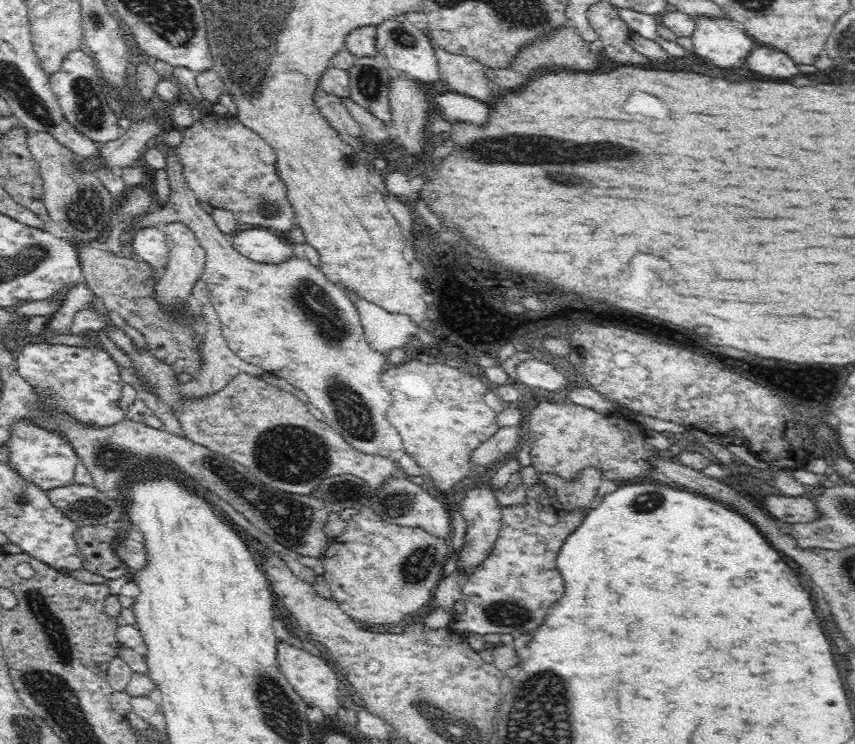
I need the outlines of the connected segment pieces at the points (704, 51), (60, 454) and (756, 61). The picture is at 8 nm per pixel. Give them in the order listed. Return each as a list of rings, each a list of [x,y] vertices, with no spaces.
[[[693,17],[696,30],[691,36],[693,51],[708,58],[720,68],[736,68],[756,48],[756,42],[746,32],[732,26],[726,19]]]
[[[16,422],[16,426],[12,428],[12,436],[3,450],[8,452],[8,463],[12,468],[46,491],[75,482],[74,466],[79,463],[78,455],[74,454],[74,449],[70,448],[66,439],[54,435],[52,431],[36,427],[34,423]]]
[[[756,48],[746,62],[750,70],[770,78],[790,78],[798,74],[798,66],[784,52],[772,48]]]

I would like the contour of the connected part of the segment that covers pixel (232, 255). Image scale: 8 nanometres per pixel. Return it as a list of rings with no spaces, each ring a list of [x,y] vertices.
[[[163,142],[162,146],[167,146],[165,169],[172,191],[170,200],[162,210],[141,216],[139,227],[160,227],[164,223],[177,220],[187,224],[194,231],[204,254],[204,268],[200,276],[206,285],[207,302],[218,315],[224,340],[230,350],[237,353],[242,360],[255,364],[278,378],[284,378],[298,390],[302,390],[309,398],[309,403],[324,415],[324,420],[359,451],[367,455],[389,457],[394,452],[403,450],[398,431],[386,417],[392,402],[390,394],[380,386],[380,376],[388,359],[386,355],[376,353],[366,344],[360,318],[356,314],[354,304],[348,300],[348,296],[338,286],[330,284],[322,276],[322,272],[314,268],[300,252],[285,263],[276,264],[276,266],[255,262],[238,252],[233,247],[231,236],[217,227],[214,217],[200,207],[199,201],[187,185],[177,148],[169,142]]]

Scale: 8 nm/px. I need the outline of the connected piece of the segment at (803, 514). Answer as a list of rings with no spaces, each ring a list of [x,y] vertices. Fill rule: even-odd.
[[[768,496],[766,508],[780,520],[790,524],[814,522],[819,517],[817,506],[804,496]]]

